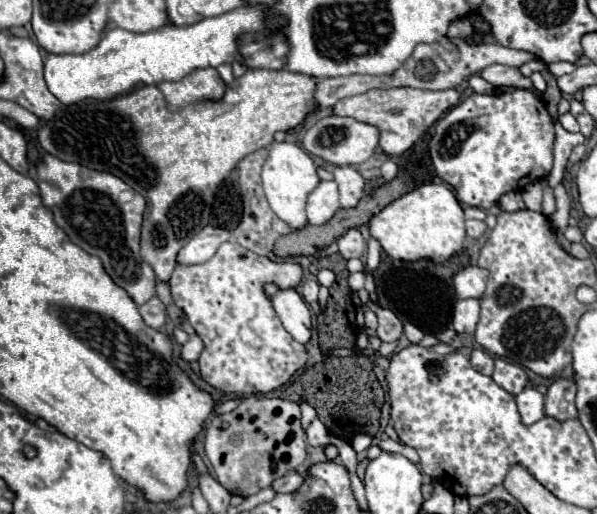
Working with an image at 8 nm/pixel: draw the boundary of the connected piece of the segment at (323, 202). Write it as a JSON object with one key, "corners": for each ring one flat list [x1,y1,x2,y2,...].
{"corners":[[321,181,307,197,307,219,311,225,323,225,341,209,335,181]]}

